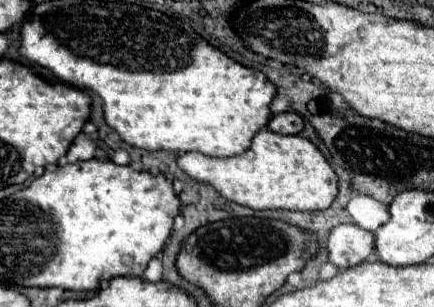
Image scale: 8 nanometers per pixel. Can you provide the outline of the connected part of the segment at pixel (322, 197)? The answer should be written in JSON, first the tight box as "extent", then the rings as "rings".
{"extent":[177,128,337,212],"rings":[[[261,128],[253,140],[251,146],[233,156],[233,158],[209,158],[201,152],[187,152],[179,154],[177,166],[193,180],[211,184],[221,196],[225,196],[231,202],[237,202],[241,206],[253,208],[253,210],[299,210],[299,212],[313,212],[313,210],[325,210],[331,206],[331,202],[337,196],[337,176],[333,168],[327,164],[323,154],[305,138],[291,134],[275,134],[267,128]]]}

